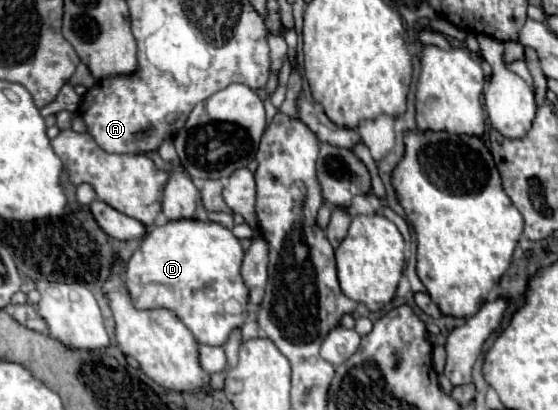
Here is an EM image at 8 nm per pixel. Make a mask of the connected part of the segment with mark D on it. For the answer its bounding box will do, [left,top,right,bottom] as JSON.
[126,219,248,345]

